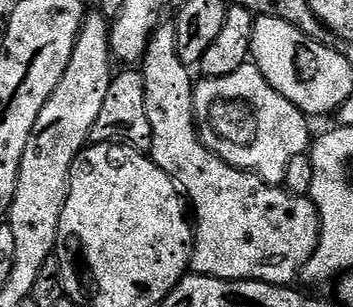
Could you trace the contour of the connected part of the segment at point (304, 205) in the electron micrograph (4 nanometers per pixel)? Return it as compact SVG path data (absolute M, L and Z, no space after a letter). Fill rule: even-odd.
M172 21L161 22L151 35L140 72L148 103L148 123L152 123L149 156L174 180L192 206L196 224L190 269L216 279L290 285L293 277L305 270L322 233L313 201L292 195L285 188L267 185L254 173L244 173L224 163L204 147L194 123L195 82L190 81L191 70L178 58Z

